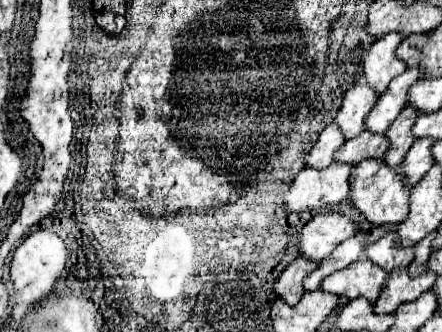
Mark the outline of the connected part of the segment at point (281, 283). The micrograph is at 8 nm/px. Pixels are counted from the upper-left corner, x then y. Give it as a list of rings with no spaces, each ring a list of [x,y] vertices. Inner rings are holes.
[[[295,259],[277,279],[275,279],[275,283],[273,283],[273,293],[279,297],[279,299],[283,299],[285,303],[289,303],[289,305],[293,305],[293,303],[297,303],[299,299],[301,299],[301,295],[303,295],[303,285],[301,285],[301,281],[303,281],[303,277],[309,273],[309,271],[313,271],[317,267],[317,263],[311,263],[311,261],[305,261],[305,259]]]

